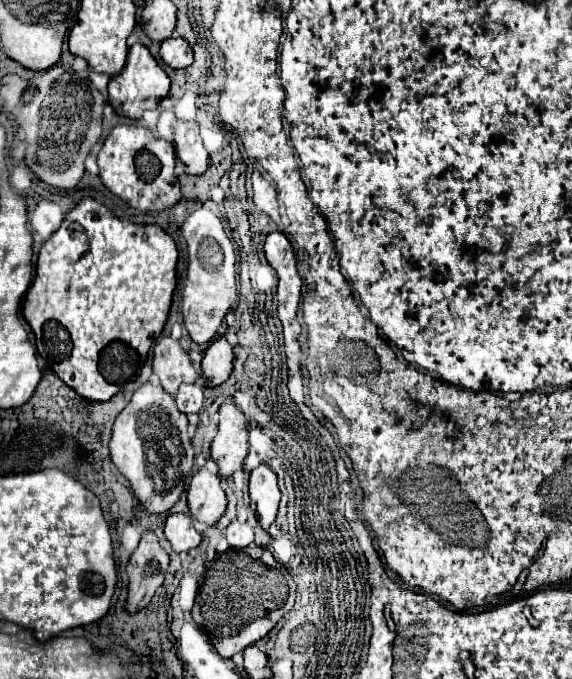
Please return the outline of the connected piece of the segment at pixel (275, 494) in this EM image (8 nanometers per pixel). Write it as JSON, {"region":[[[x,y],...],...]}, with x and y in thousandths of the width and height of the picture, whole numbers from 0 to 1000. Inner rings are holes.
{"region":[[[456,683],[439,695],[435,707],[435,728],[439,728],[439,748],[453,763],[453,772],[470,781],[470,775],[484,763],[488,745],[488,716],[484,701],[474,695],[467,683]]]}

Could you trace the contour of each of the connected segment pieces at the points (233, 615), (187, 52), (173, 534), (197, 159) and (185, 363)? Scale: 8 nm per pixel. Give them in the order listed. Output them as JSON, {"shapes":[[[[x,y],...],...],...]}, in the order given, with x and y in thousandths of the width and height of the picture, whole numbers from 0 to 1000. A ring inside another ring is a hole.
{"shapes":[[[[400,810],[386,816],[362,837],[355,860],[344,872],[344,890],[351,892],[355,925],[369,940],[376,957],[390,969],[404,969],[446,948],[495,910],[516,884],[516,857],[495,834],[467,834],[453,822],[442,822],[435,810]]],[[[292,56],[281,62],[278,74],[285,91],[299,100],[327,100],[337,91],[337,74],[320,56]]],[[[299,757],[288,769],[288,789],[309,816],[330,813],[351,801],[351,786],[344,784],[330,757]]],[[[281,165],[274,194],[302,212],[306,230],[323,242],[327,256],[355,256],[362,250],[365,227],[355,215],[348,186],[341,180],[316,180],[302,171],[302,165]],[[288,171],[295,174],[288,177]]],[[[295,495],[278,498],[267,513],[267,548],[278,554],[285,574],[299,583],[309,580],[316,566],[337,566],[348,557],[330,521]]]]}

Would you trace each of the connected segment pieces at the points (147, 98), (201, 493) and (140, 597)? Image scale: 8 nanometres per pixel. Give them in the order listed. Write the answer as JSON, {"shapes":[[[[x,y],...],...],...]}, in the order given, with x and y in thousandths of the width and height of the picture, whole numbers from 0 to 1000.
{"shapes":[[[[236,65],[226,74],[219,100],[194,115],[194,156],[208,171],[243,177],[253,162],[271,162],[278,150],[295,138],[295,112],[281,103],[274,88],[260,80],[250,65]]],[[[351,689],[334,704],[327,736],[334,757],[362,775],[376,775],[397,748],[397,730],[386,719],[383,701],[369,698],[362,689]]],[[[260,781],[250,784],[243,804],[229,816],[219,837],[226,848],[219,898],[226,904],[250,898],[264,887],[271,869],[285,860],[285,845],[292,834],[295,834],[295,819],[278,804],[271,786]]]]}

